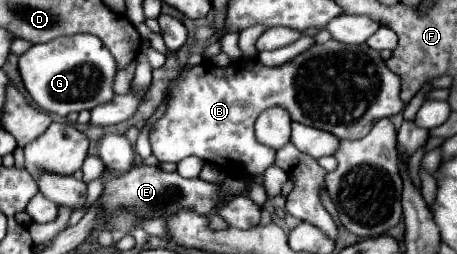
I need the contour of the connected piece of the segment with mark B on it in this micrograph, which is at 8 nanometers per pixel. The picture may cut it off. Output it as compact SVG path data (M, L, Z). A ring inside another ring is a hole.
M336 40L316 44L298 54L294 60L274 68L264 66L258 60L236 60L226 68L200 64L190 70L182 70L180 76L168 84L164 102L166 110L158 120L152 122L150 132L152 154L158 158L158 162L180 162L186 156L198 156L222 170L230 170L230 174L246 172L250 176L262 176L276 158L276 150L260 144L254 138L254 122L260 112L270 106L288 106L294 122L326 130L340 140L356 140L358 132L360 136L366 134L376 121L396 115L404 108L404 102L400 100L400 78L390 72L386 64L380 64L380 60L368 52L366 44L360 48L360 44L340 44Z

